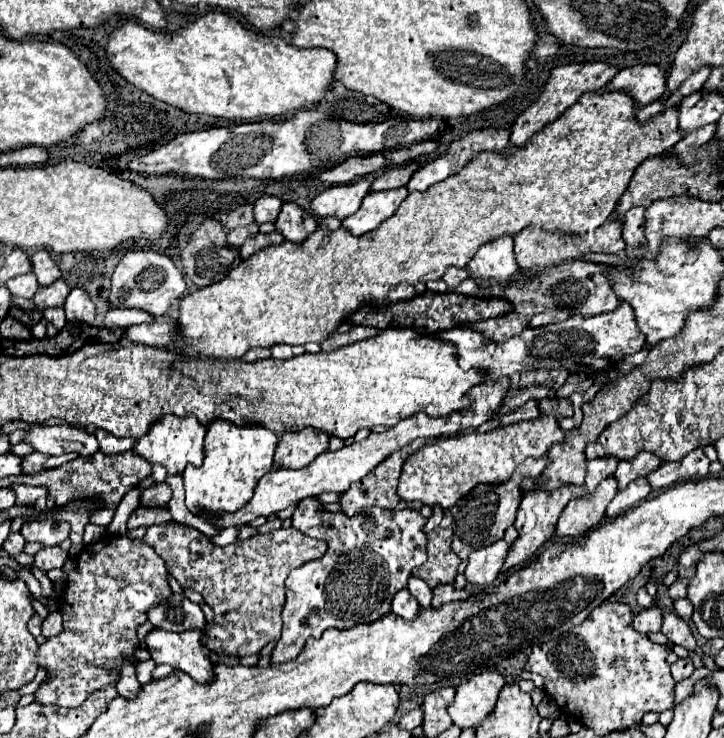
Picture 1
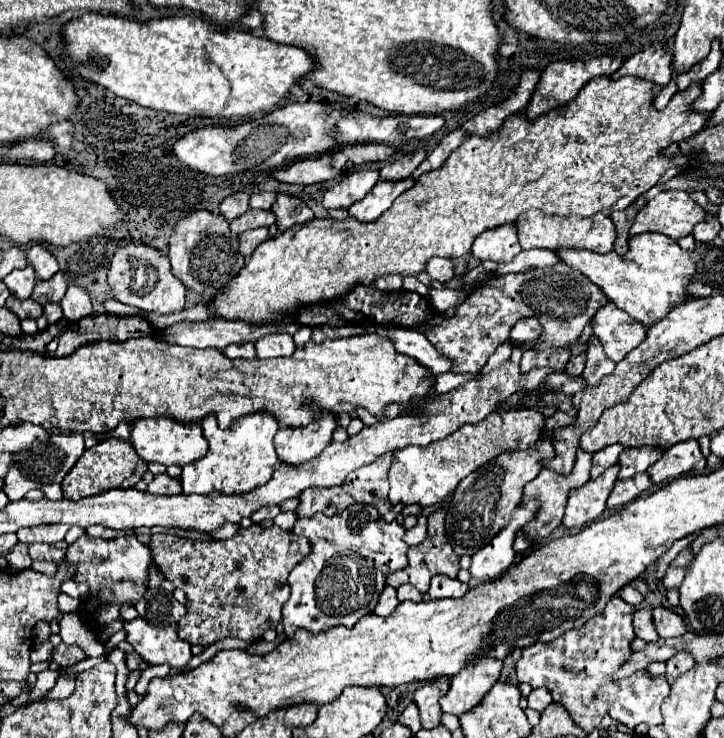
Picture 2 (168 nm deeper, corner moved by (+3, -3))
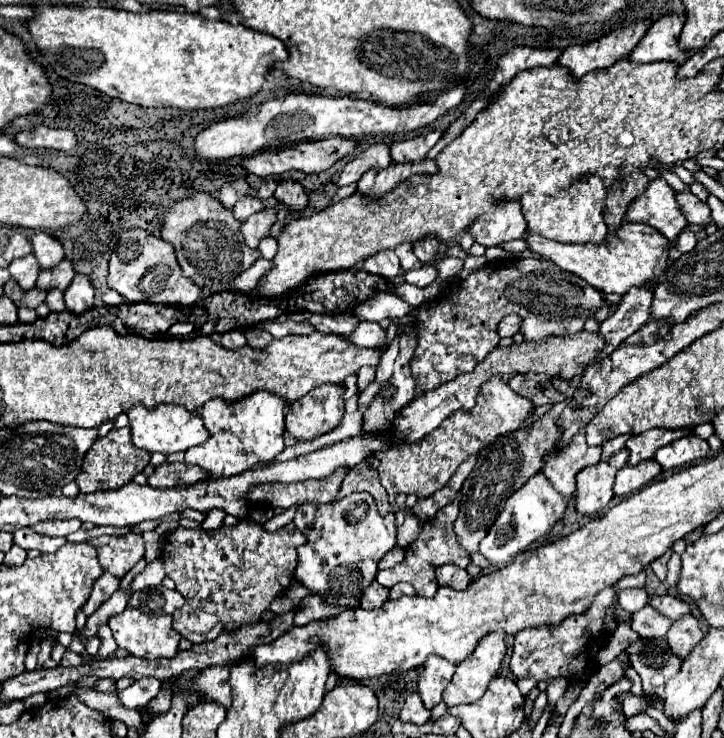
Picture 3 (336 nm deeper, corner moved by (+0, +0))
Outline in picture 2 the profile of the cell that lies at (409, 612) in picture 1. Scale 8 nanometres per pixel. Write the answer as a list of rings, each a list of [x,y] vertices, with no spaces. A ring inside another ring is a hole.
[[[384,587],[384,589],[382,589],[382,595],[380,595],[380,601],[378,601],[376,609],[374,609],[374,613],[376,613],[376,615],[382,615],[382,617],[386,617],[388,613],[392,613],[392,611],[394,611],[394,607],[396,607],[396,605],[398,605],[396,589],[392,589],[392,587]]]

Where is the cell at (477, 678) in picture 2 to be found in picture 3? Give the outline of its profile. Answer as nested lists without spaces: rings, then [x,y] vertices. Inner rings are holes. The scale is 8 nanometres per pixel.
[[[501,632],[487,634],[477,644],[475,652],[459,664],[459,668],[455,670],[451,678],[451,684],[443,692],[443,702],[447,706],[449,702],[451,704],[457,704],[457,702],[471,704],[485,694],[489,682],[497,676],[499,666],[505,656],[507,648],[503,640],[505,636]]]

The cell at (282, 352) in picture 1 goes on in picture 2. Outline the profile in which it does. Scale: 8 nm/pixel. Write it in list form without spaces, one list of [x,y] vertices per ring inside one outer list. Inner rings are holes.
[[[276,333],[276,335],[266,335],[264,339],[256,341],[256,355],[260,359],[272,359],[272,357],[286,357],[292,355],[294,349],[294,339],[288,333]]]

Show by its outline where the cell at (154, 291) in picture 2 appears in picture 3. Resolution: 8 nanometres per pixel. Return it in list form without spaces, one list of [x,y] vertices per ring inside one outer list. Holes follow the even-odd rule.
[[[139,228],[121,232],[119,244],[111,254],[107,284],[131,304],[151,302],[151,304],[189,306],[201,298],[201,290],[181,274],[181,268],[175,260],[175,252],[171,244]]]

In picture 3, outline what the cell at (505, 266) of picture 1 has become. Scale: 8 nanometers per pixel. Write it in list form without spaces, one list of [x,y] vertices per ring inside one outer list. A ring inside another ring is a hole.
[[[503,202],[495,212],[479,216],[469,226],[469,234],[477,244],[489,248],[521,238],[525,234],[525,228],[527,222],[521,214],[519,202],[507,202],[507,204]]]

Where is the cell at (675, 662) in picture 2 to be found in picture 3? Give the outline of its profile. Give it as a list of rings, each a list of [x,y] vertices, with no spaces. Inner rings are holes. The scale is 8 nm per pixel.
[[[683,616],[681,620],[677,620],[671,630],[667,632],[667,642],[671,646],[671,650],[675,652],[675,656],[679,656],[681,660],[685,660],[691,652],[691,648],[695,648],[695,644],[703,638],[703,632],[699,628],[697,618]]]

